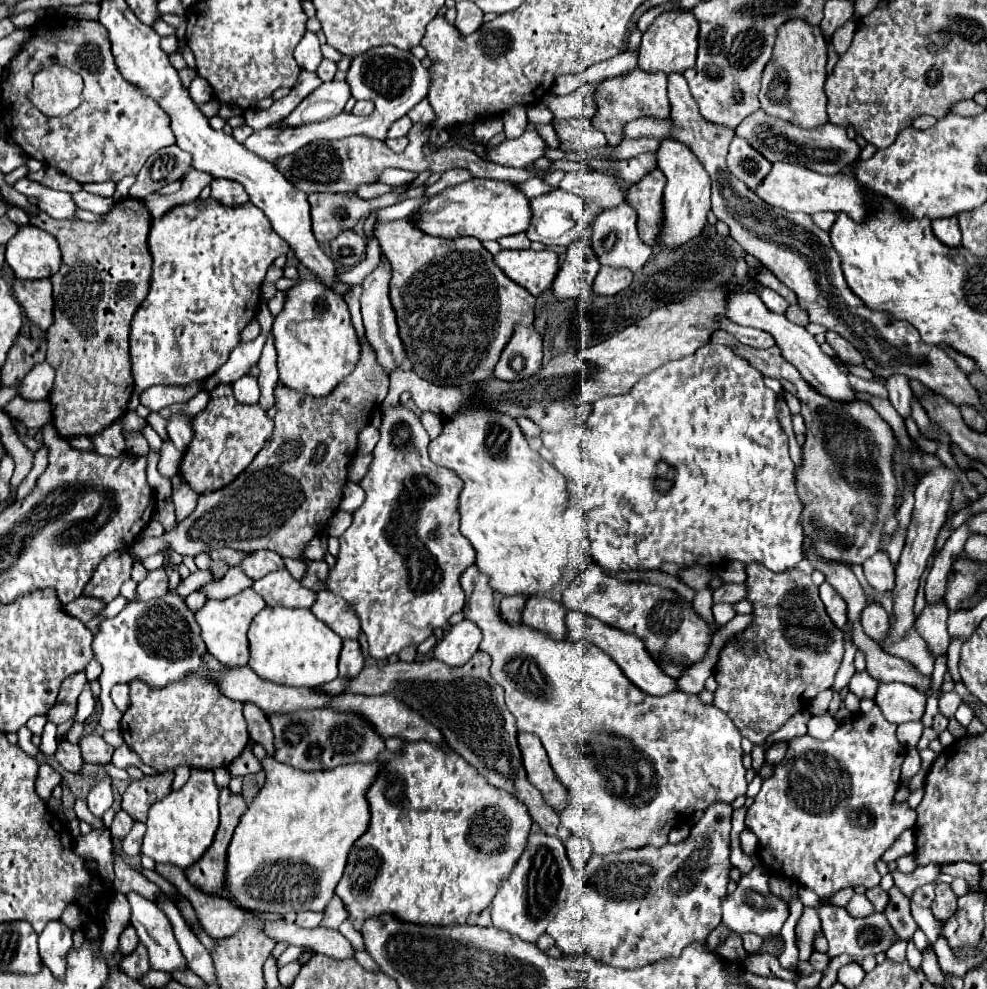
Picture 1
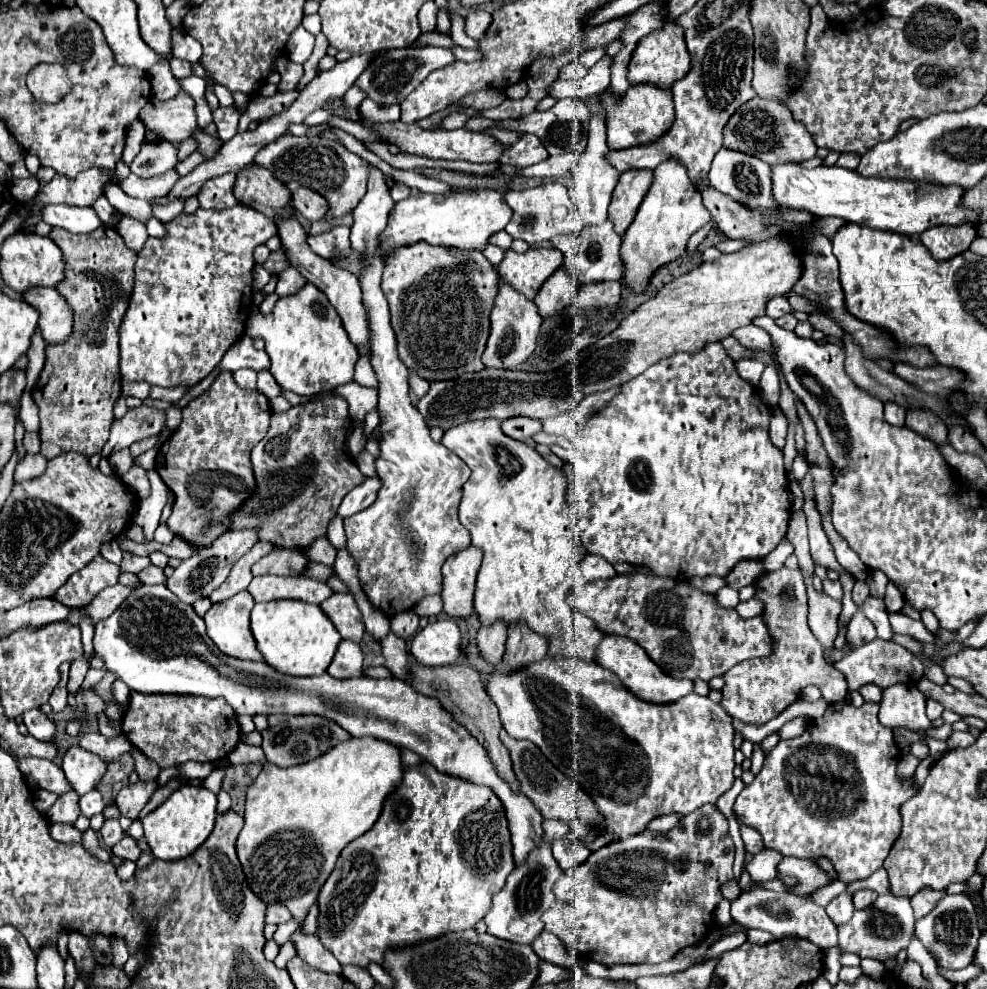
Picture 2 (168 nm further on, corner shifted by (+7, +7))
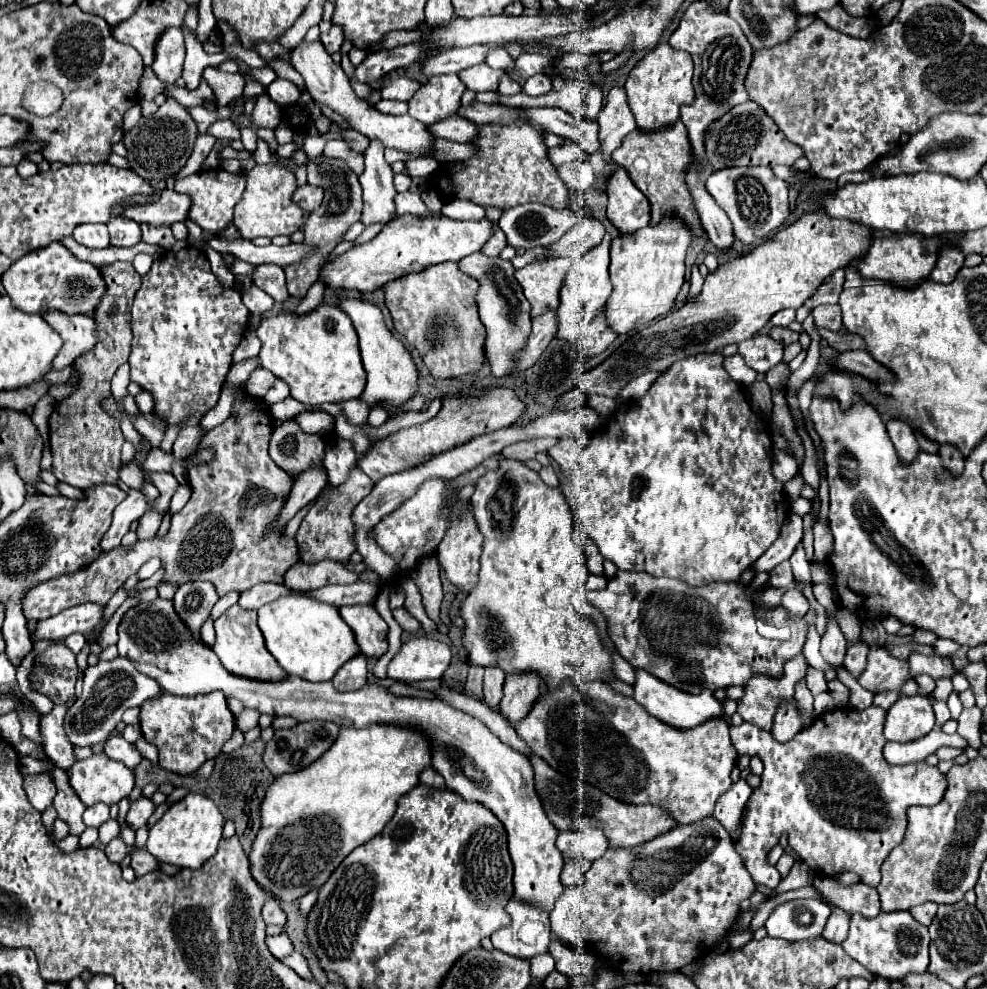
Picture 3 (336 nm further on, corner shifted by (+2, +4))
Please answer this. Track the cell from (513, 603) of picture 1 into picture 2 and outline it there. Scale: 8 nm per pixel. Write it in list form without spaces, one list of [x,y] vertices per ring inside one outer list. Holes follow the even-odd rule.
[[[502,622],[488,628],[480,628],[476,634],[476,646],[480,656],[490,664],[498,664],[504,654],[506,636],[508,636],[508,628],[502,626]]]

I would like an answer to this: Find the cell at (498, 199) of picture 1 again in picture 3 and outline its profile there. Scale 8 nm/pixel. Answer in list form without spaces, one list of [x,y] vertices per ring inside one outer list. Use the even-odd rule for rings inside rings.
[[[401,215],[387,223],[379,235],[363,245],[355,245],[335,261],[321,267],[319,279],[329,287],[357,289],[361,293],[371,293],[385,283],[403,277],[407,273],[421,271],[427,265],[443,261],[459,261],[471,253],[481,251],[481,247],[493,235],[493,223],[485,217],[479,221],[457,221],[445,215]]]

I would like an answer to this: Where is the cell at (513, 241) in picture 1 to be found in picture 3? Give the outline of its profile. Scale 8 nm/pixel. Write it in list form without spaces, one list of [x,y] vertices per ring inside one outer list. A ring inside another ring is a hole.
[[[497,227],[497,229],[495,229],[495,235],[485,243],[485,247],[481,249],[481,253],[483,253],[483,255],[489,255],[489,257],[497,257],[505,247],[507,247],[507,237],[505,237],[505,233]]]

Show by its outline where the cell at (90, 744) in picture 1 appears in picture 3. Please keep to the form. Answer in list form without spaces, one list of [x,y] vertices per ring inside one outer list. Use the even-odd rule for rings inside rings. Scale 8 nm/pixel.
[[[111,735],[105,743],[103,743],[103,753],[107,753],[107,757],[125,763],[129,769],[133,769],[139,761],[141,761],[141,753],[135,749],[135,745],[127,743],[121,735]]]

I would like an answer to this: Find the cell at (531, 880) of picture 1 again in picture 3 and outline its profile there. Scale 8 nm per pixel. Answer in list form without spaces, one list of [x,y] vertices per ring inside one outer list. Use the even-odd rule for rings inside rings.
[[[515,897],[507,903],[505,911],[509,913],[511,923],[491,935],[493,947],[523,959],[545,953],[551,943],[549,911],[535,909],[535,905],[523,905],[523,901],[515,901]]]

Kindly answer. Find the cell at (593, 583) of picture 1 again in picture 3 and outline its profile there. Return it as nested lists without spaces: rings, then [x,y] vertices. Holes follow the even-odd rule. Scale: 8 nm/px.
[[[621,571],[609,579],[605,589],[591,591],[589,603],[605,615],[611,641],[633,667],[643,667],[661,681],[687,693],[699,693],[701,689],[715,691],[729,685],[745,685],[753,671],[781,677],[783,663],[801,653],[807,637],[805,619],[789,617],[782,605],[767,612],[753,609],[751,613],[751,595],[745,595],[745,587],[739,583],[713,583],[705,587],[691,587],[675,579],[657,579],[647,573]]]

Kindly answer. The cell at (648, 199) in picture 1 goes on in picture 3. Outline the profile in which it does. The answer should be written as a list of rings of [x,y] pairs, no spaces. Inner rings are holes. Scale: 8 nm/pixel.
[[[621,167],[617,169],[607,183],[607,217],[623,233],[635,233],[647,221],[651,221],[651,207],[641,189],[631,181],[629,173]]]

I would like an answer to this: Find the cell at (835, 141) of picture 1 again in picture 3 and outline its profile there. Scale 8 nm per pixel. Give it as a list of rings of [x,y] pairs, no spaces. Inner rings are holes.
[[[755,101],[741,103],[733,107],[729,113],[725,113],[721,119],[717,119],[705,137],[707,157],[715,171],[723,167],[735,167],[735,165],[793,165],[795,159],[803,157],[803,149],[799,145],[787,141],[783,133],[779,133],[779,127],[767,113],[763,113],[761,105],[755,105]]]

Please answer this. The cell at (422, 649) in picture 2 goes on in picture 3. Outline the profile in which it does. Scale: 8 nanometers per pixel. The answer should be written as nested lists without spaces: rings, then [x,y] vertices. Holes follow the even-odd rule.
[[[413,637],[401,645],[399,653],[391,659],[387,667],[387,677],[395,681],[421,681],[439,679],[451,661],[449,645],[439,639]]]

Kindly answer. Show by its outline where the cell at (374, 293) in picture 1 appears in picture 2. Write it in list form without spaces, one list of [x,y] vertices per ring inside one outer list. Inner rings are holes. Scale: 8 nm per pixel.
[[[370,166],[368,192],[352,212],[354,224],[350,242],[352,248],[368,262],[360,276],[360,286],[362,302],[370,314],[370,328],[374,330],[372,368],[380,380],[378,410],[382,418],[382,450],[376,460],[376,470],[382,478],[382,490],[370,508],[344,520],[344,528],[348,552],[358,562],[362,590],[370,604],[386,616],[412,608],[424,596],[440,594],[440,568],[446,554],[454,554],[470,546],[470,534],[458,520],[462,486],[470,478],[470,468],[454,452],[430,438],[430,430],[426,428],[422,414],[412,406],[408,394],[408,368],[398,358],[388,302],[380,288],[384,260],[376,254],[380,246],[378,234],[386,228],[388,214],[394,204],[390,188],[384,182],[384,174],[376,166]]]

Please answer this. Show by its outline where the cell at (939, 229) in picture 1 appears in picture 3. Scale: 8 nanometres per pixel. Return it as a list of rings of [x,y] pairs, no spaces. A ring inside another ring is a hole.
[[[951,245],[951,247],[943,247],[939,257],[937,257],[937,265],[931,271],[931,279],[935,279],[937,283],[951,283],[957,275],[957,271],[963,267],[965,261],[965,253]]]

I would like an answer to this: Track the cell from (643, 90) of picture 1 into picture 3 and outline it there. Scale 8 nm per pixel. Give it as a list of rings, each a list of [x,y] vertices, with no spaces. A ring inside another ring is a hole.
[[[681,119],[675,121],[675,125],[671,125],[671,129],[659,129],[659,133],[639,133],[639,129],[635,129],[633,133],[625,135],[621,147],[615,149],[615,153],[611,157],[615,163],[619,163],[621,167],[625,167],[629,171],[629,177],[633,179],[633,183],[649,199],[653,223],[659,221],[659,217],[663,217],[667,211],[673,211],[691,225],[695,235],[703,233],[699,215],[695,213],[695,207],[693,207],[693,199],[683,181],[683,175],[685,175],[687,167],[691,165],[693,157],[691,157],[691,147],[689,147],[689,139],[687,139],[687,129]]]

